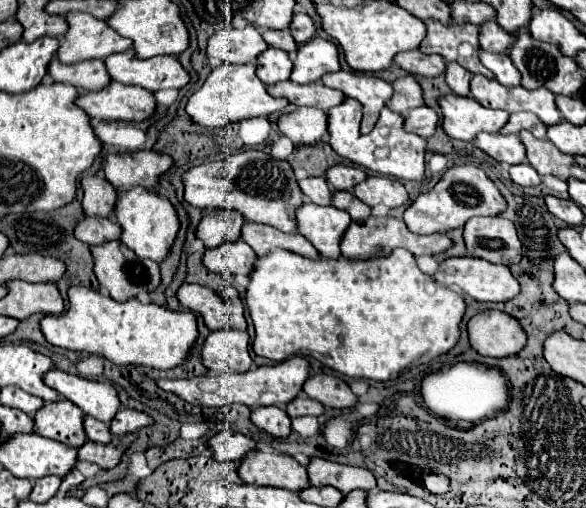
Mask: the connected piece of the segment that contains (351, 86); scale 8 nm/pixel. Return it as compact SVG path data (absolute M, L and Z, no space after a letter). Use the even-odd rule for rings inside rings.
M330 72L322 76L322 82L328 88L336 88L344 92L348 98L356 98L364 106L364 118L362 118L362 128L360 132L368 134L372 126L378 120L380 110L386 106L386 102L392 96L392 86L376 76L366 76L358 72Z

